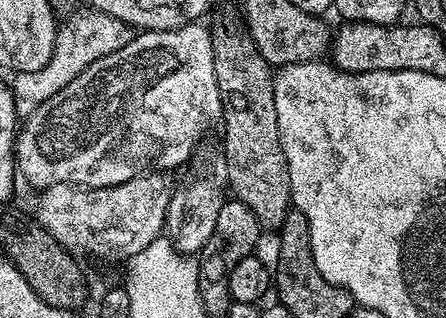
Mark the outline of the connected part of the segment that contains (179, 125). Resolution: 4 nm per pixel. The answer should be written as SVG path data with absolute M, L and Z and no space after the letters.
M191 24L179 27L177 30L144 30L136 34L137 38L136 35L129 37L127 44L118 48L118 52L114 52L110 56L102 56L102 60L94 60L94 64L90 64L79 76L70 80L70 84L66 84L66 88L62 88L62 92L50 96L50 100L46 100L46 104L42 104L32 115L23 119L16 136L16 164L23 181L25 178L30 185L37 186L37 188L63 182L69 182L71 186L102 188L103 186L122 184L126 180L138 177L139 174L145 173L151 167L148 165L155 158L164 157L164 162L168 166L182 165L195 152L196 141L211 128L212 122L219 123L224 113L224 105L220 99L218 84L214 76L212 32L207 25L202 25Z

